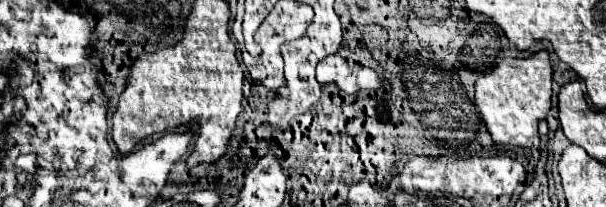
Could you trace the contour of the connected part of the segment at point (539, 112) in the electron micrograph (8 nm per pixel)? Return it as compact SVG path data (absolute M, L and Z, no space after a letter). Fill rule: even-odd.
M546 51L530 59L502 59L492 71L476 81L476 105L482 113L494 143L516 145L528 151L540 149L538 123L548 117L552 107L552 65Z

